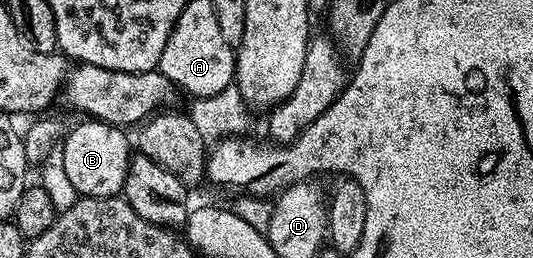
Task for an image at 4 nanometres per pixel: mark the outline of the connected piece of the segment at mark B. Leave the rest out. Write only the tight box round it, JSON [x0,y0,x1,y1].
[59,118,134,198]

